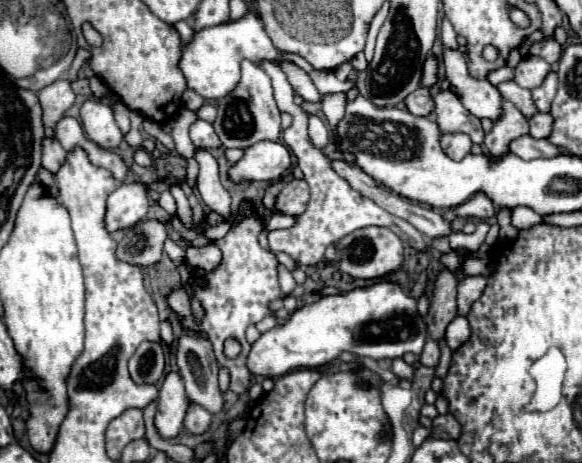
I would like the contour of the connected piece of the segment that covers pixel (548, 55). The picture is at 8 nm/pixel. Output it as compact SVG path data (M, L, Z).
M549 38L549 44L533 44L531 46L531 54L541 56L549 64L555 64L555 60L561 58L561 46L557 44L555 38Z

